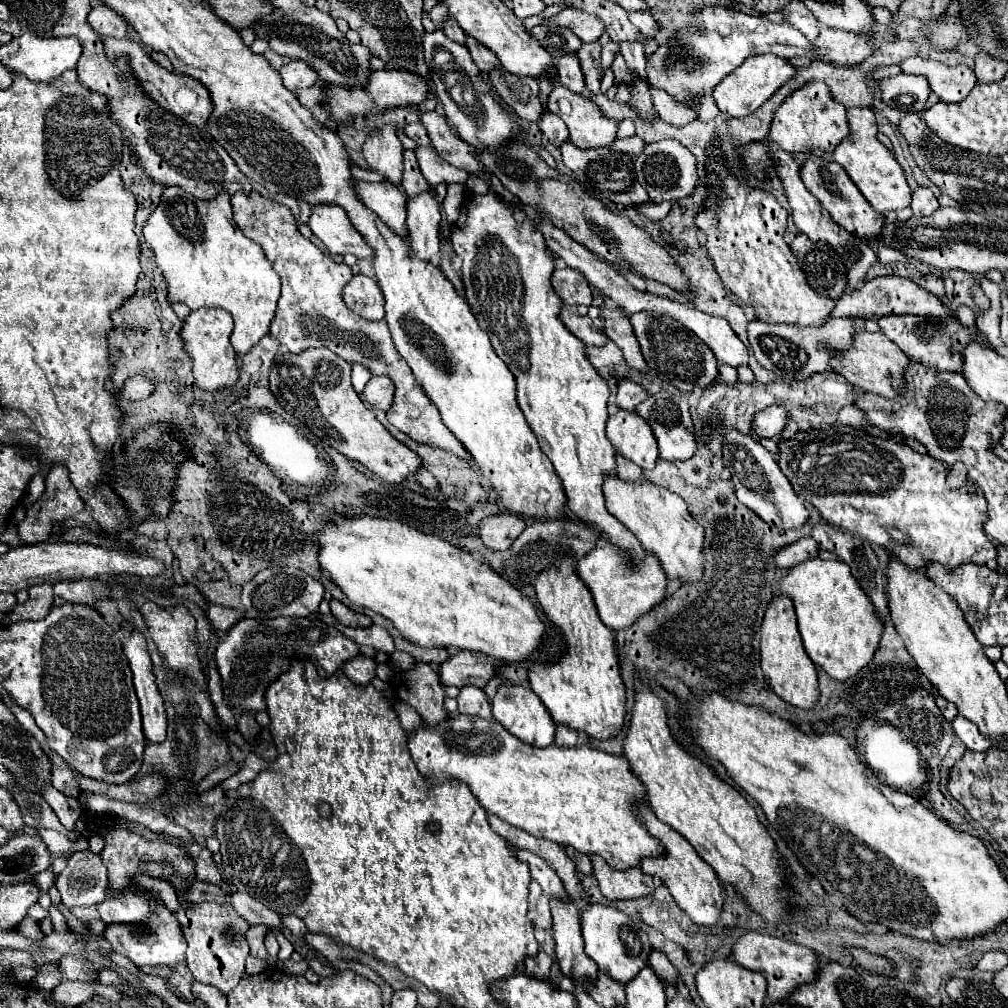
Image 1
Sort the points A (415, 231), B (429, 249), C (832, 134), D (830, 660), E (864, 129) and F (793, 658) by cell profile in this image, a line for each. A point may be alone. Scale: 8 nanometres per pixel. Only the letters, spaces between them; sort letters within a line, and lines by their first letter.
A B
C
D
E
F

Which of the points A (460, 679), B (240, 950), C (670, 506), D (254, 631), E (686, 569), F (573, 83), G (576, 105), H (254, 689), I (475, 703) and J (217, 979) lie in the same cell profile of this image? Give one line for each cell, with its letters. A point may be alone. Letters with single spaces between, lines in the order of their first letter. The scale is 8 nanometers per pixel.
A
B J
C E
D H
F
G
I

